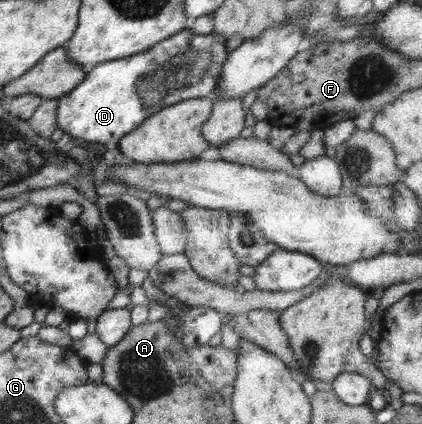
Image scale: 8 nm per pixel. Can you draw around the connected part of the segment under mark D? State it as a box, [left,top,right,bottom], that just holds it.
[57,28,229,146]

